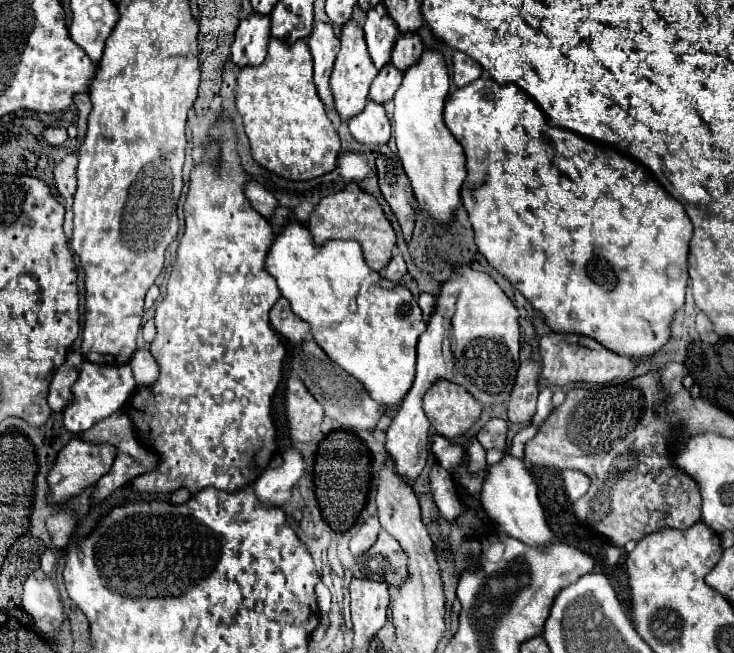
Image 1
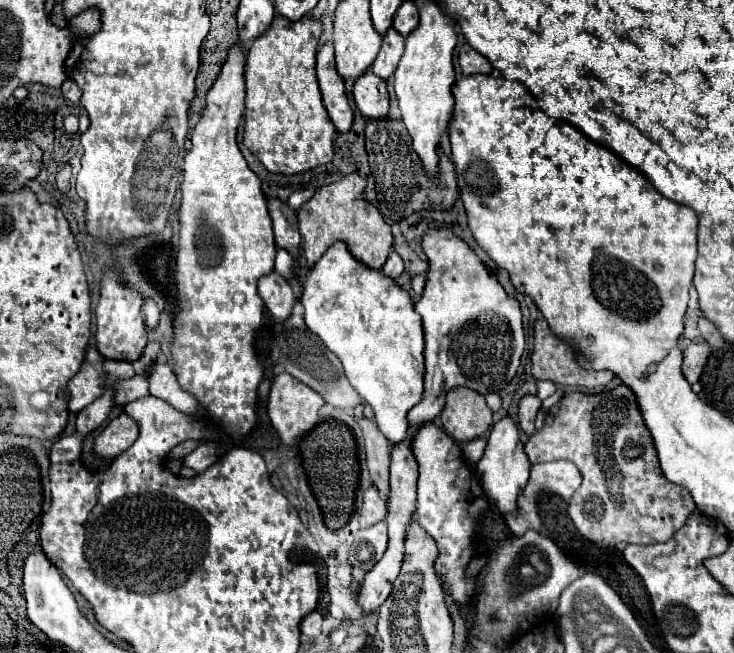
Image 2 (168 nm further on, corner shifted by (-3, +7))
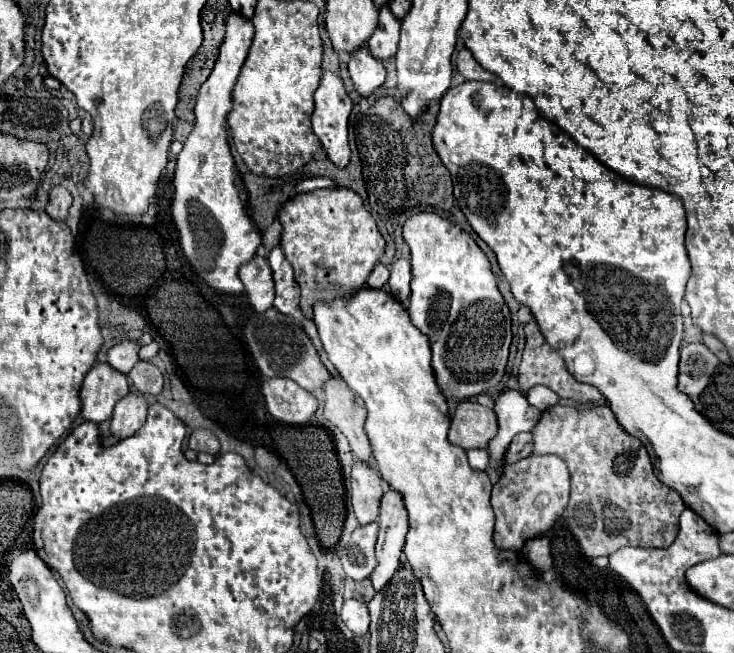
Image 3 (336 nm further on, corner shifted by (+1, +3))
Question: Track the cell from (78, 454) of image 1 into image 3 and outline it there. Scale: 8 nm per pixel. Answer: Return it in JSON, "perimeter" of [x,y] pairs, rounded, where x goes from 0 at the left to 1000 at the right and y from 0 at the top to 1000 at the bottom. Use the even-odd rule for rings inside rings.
{"perimeter":[[[178,600],[157,622],[157,631],[151,637],[151,668],[159,674],[181,668],[198,649],[198,637],[200,637],[200,613]]]}

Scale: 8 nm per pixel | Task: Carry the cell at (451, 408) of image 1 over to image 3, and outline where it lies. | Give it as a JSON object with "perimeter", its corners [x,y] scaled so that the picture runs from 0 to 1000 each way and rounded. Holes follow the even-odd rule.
{"perimeter":[[[634,613],[623,619],[620,631],[614,634],[612,652],[612,677],[628,683],[634,689],[642,686],[663,686],[663,677],[677,665],[677,640],[674,631]]]}

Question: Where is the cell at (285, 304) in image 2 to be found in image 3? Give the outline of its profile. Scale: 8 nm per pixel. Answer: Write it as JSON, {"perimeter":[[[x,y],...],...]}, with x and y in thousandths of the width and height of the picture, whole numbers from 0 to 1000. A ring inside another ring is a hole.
{"perimeter":[[[347,392],[339,404],[331,404],[326,413],[326,426],[334,435],[334,450],[342,469],[350,478],[361,478],[372,469],[375,459],[375,435],[369,429],[366,401],[356,392]]]}

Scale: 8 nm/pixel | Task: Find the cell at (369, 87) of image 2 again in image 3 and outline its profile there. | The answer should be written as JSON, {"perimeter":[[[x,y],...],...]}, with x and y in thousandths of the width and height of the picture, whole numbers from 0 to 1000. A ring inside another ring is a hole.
{"perimeter":[[[489,74],[489,80],[478,83],[475,113],[478,113],[481,132],[492,150],[503,150],[525,126],[522,95],[511,92],[500,80],[500,74]]]}

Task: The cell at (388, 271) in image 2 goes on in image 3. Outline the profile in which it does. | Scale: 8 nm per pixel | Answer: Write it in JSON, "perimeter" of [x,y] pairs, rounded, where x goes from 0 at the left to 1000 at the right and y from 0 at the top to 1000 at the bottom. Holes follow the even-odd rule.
{"perimeter":[[[514,404],[511,413],[505,417],[503,429],[500,429],[500,438],[503,438],[503,441],[522,441],[522,438],[527,435],[527,429],[530,429],[530,413],[527,413],[527,407]]]}

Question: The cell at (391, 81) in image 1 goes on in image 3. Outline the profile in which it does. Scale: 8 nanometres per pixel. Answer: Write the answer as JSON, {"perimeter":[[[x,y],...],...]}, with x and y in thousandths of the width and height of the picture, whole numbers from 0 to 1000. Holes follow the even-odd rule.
{"perimeter":[[[522,9],[516,15],[516,40],[505,55],[505,61],[500,64],[500,74],[505,86],[525,95],[538,86],[541,67],[544,67],[544,31],[533,21],[530,9]]]}

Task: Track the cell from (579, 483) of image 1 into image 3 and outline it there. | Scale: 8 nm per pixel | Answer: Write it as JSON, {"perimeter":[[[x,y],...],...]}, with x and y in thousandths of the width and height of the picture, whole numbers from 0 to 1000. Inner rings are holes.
{"perimeter":[[[718,698],[702,711],[691,711],[688,726],[683,735],[672,744],[672,760],[669,760],[669,775],[674,781],[674,836],[680,842],[710,842],[718,827],[740,821],[756,796],[770,784],[772,766],[775,766],[775,720],[772,711],[762,698]]]}

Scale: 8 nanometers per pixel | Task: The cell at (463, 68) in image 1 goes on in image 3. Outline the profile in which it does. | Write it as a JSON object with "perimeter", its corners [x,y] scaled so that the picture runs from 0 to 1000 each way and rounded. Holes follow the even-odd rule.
{"perimeter":[[[631,74],[625,83],[623,83],[623,110],[634,119],[634,123],[658,123],[658,126],[674,126],[674,113],[663,110],[661,104],[655,104],[650,98],[650,92],[644,89],[644,83]]]}

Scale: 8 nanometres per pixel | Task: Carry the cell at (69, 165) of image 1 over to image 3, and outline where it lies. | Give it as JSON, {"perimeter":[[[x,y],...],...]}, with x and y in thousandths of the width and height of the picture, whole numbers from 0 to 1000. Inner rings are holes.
{"perimeter":[[[75,285],[67,297],[67,312],[64,312],[64,328],[75,331],[75,337],[89,337],[91,322],[97,315],[97,297],[86,285]]]}

